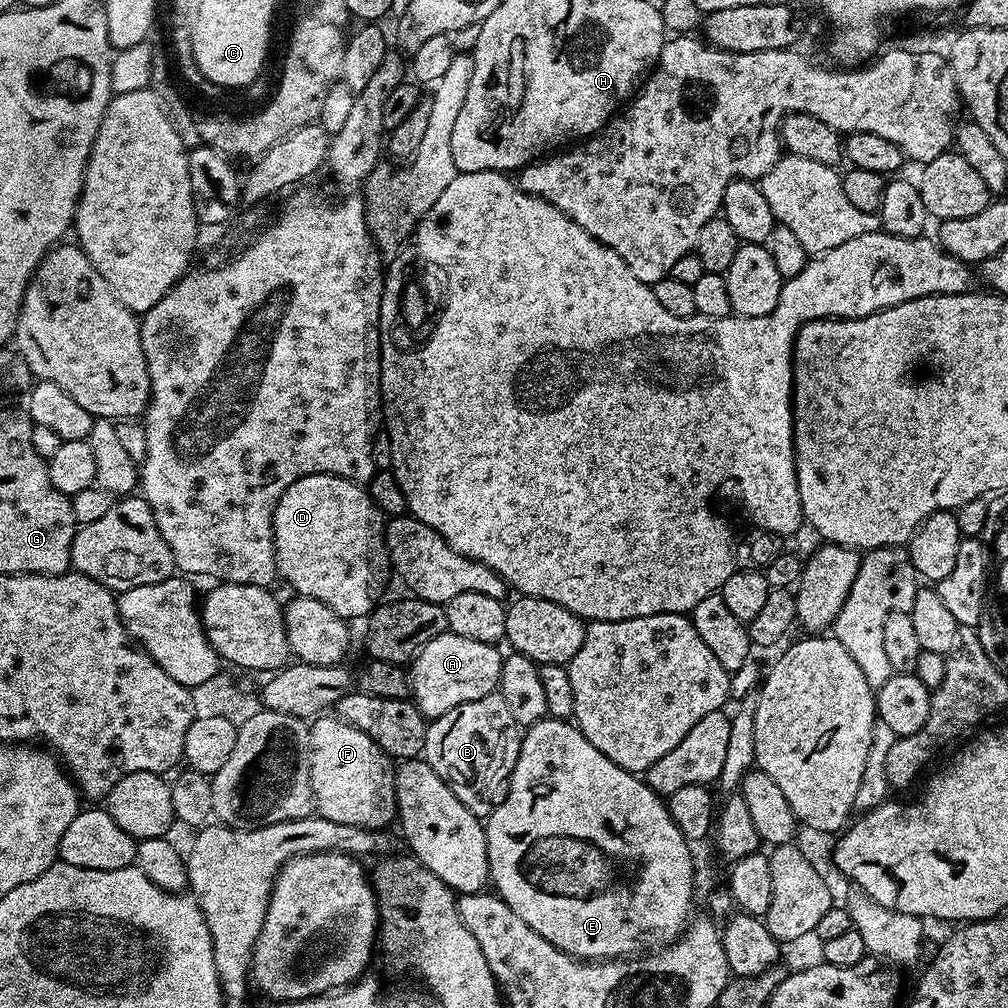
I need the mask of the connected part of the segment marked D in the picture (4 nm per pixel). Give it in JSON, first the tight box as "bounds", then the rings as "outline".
{"bounds":[272,472,390,618],"outline":[[[319,472],[303,476],[284,491],[272,519],[272,537],[276,543],[276,566],[279,575],[293,589],[293,593],[318,598],[334,614],[351,618],[367,617],[377,607],[384,588],[384,579],[390,576],[388,547],[384,545],[386,517],[377,508],[371,496],[355,480],[334,476],[331,472]]]}

